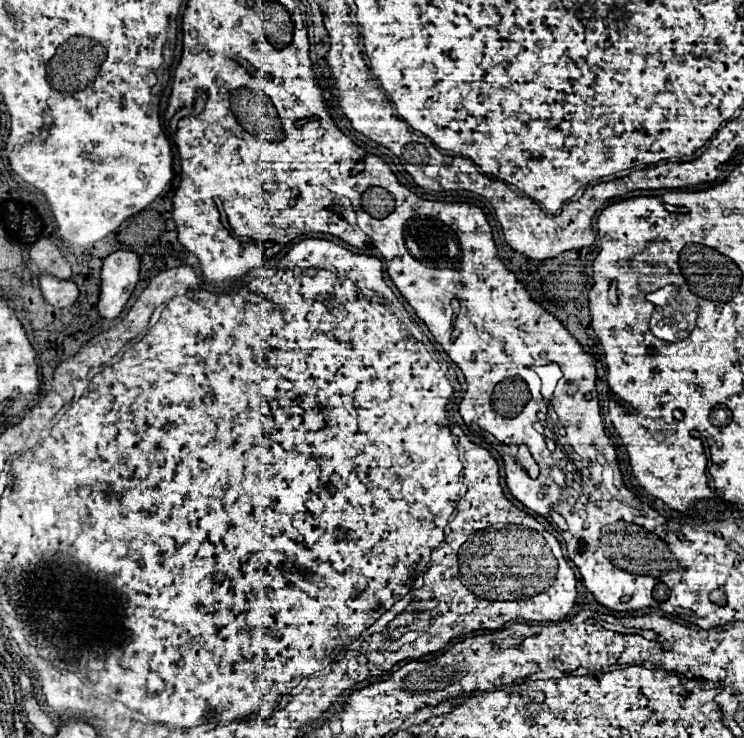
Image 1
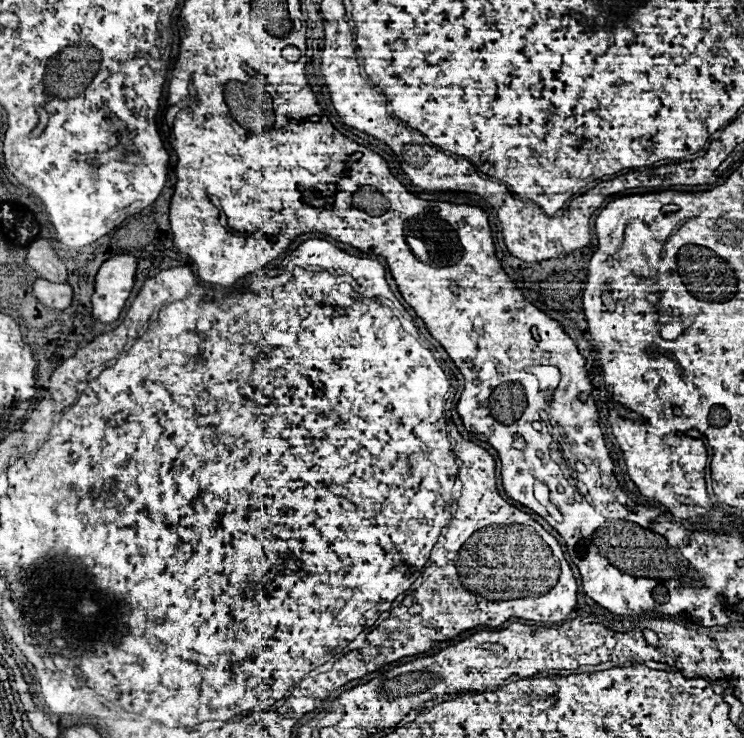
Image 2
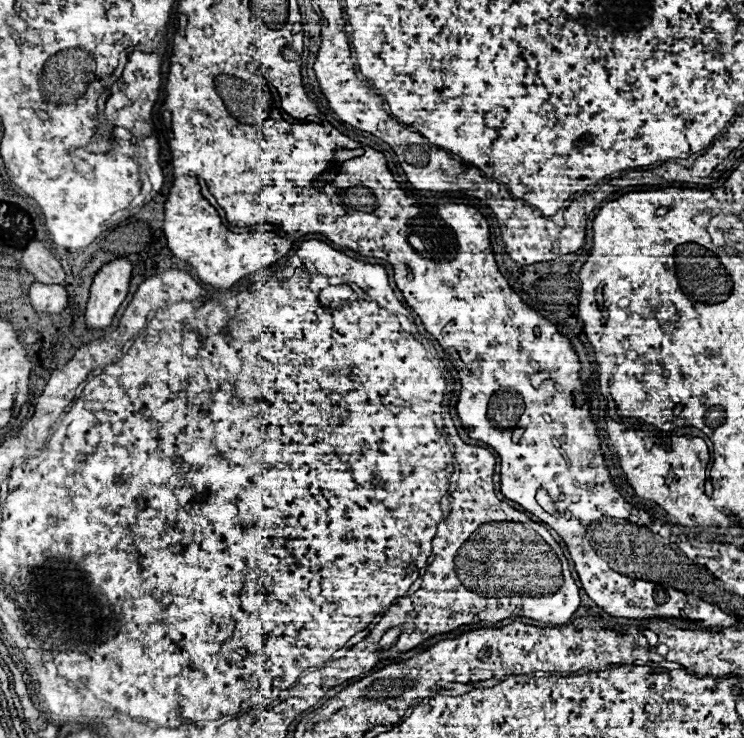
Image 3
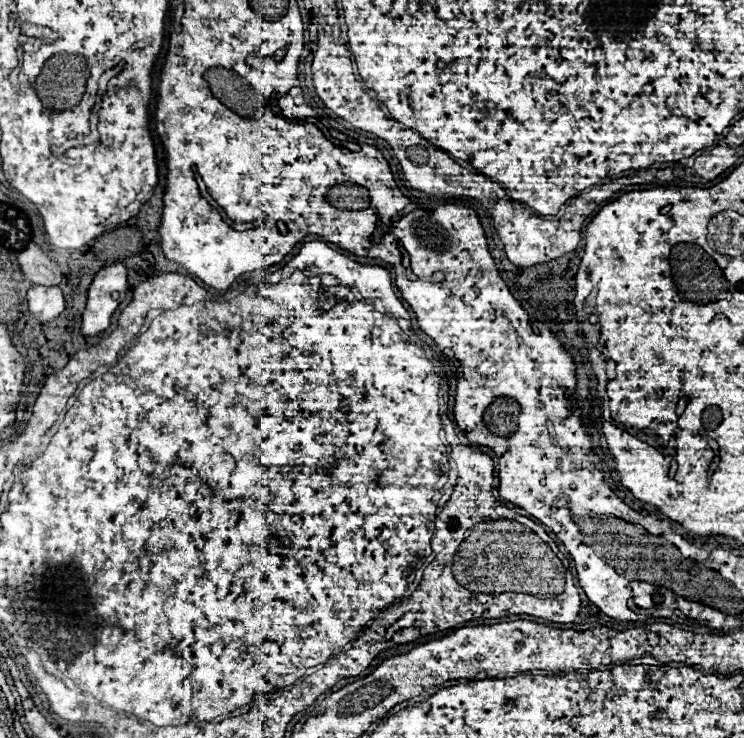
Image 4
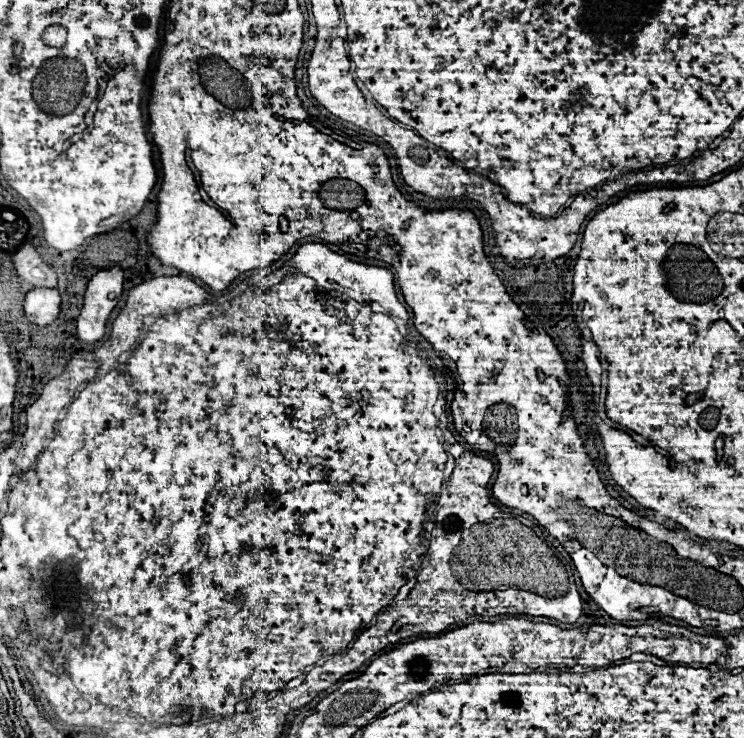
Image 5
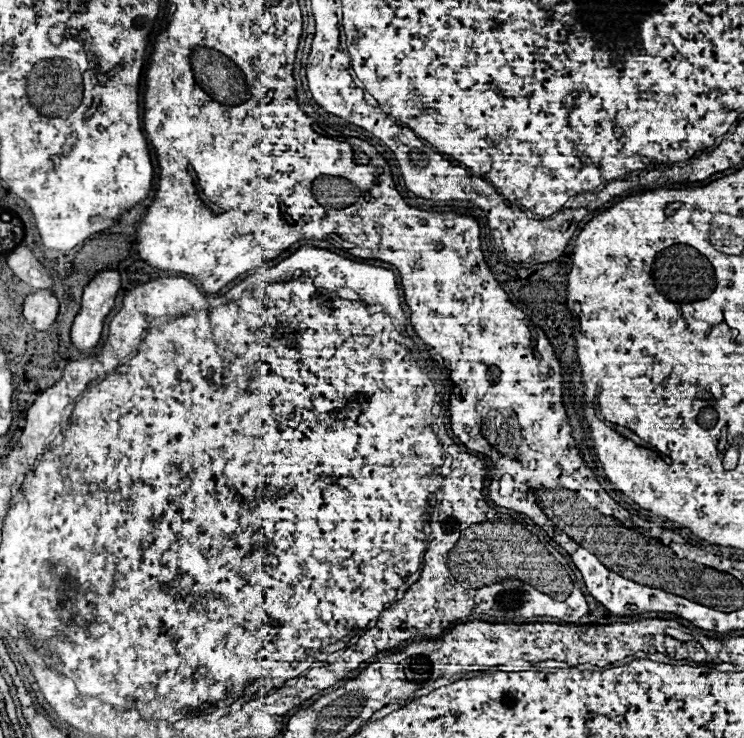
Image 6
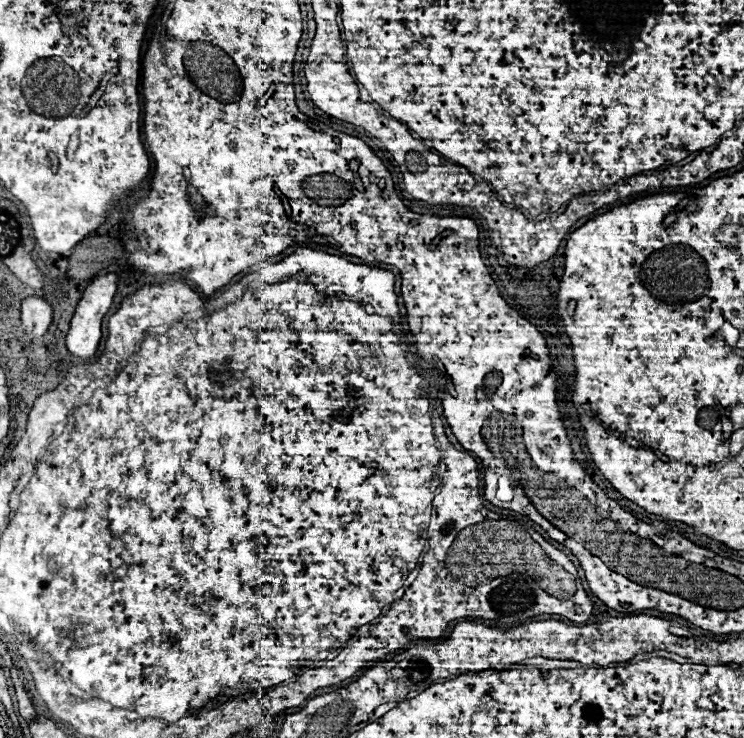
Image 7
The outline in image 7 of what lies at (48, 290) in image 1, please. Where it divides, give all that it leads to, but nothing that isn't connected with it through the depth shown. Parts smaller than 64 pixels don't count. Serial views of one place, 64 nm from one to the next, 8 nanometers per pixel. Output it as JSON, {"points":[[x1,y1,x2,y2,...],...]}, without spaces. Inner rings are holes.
{"points":[[30,296,22,302,22,326,32,338,40,338,52,324,52,308,44,298]]}

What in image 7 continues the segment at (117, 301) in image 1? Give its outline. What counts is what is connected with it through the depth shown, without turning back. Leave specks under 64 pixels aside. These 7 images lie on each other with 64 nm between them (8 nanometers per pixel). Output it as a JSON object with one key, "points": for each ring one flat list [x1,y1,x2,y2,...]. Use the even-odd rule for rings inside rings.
{"points":[[100,276,96,278,80,298,74,318,70,322,70,332,66,336,66,348,72,356,80,360,90,360,102,338,102,318,112,306,112,298,116,292,116,276]]}

